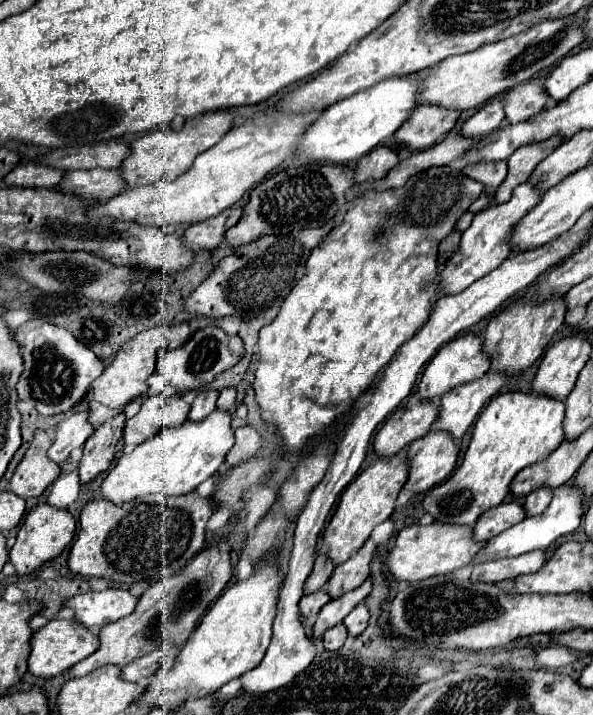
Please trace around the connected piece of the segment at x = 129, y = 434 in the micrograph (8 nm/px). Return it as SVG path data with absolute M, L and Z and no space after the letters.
M157 394L153 398L145 398L141 410L125 424L123 440L125 444L143 444L147 438L153 438L165 426L179 426L187 420L189 404L181 398L181 394Z

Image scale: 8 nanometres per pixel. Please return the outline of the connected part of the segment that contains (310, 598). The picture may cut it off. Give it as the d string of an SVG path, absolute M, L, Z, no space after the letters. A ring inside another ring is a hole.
M317 590L313 594L305 594L299 600L299 610L305 618L313 618L329 600L331 600L331 596L325 590Z

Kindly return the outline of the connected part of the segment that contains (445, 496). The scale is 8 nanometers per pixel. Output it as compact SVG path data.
M507 392L493 396L475 422L461 466L423 498L425 512L429 512L437 522L473 526L483 512L505 500L509 484L519 470L545 460L563 442L563 414L565 402L543 394Z

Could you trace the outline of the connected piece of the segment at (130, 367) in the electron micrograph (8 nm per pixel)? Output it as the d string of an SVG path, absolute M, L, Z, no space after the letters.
M181 322L169 326L155 326L151 330L137 334L133 340L125 342L117 352L115 362L107 366L107 370L91 384L93 396L89 398L89 422L93 424L93 428L99 428L109 418L121 414L129 402L143 396L147 392L145 380L155 372L159 350L171 350L185 344L193 336L193 332L195 328L191 328L187 322Z

